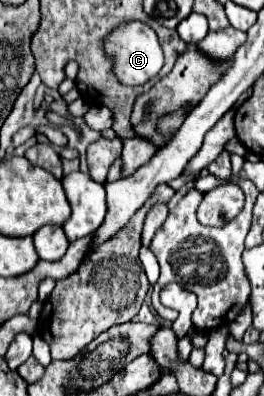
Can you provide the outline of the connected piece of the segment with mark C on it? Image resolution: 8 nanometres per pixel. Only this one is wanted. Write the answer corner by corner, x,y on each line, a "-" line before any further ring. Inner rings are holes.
127,21
127,23
121,23
119,27
115,27
103,39
103,49
105,49
105,55
113,63
113,75
119,79
119,83
123,83
127,87
145,85
153,77
157,77
157,73
163,67
163,51
161,51
157,33
141,21

